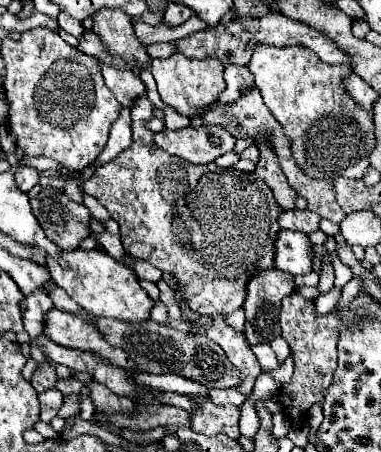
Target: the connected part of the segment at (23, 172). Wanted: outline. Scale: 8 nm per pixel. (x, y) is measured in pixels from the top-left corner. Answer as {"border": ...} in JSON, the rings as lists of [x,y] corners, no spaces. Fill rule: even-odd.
{"border":[[[20,164],[18,170],[16,170],[16,182],[20,186],[20,190],[26,190],[30,192],[40,180],[40,172],[32,166],[26,166],[26,164]]]}

